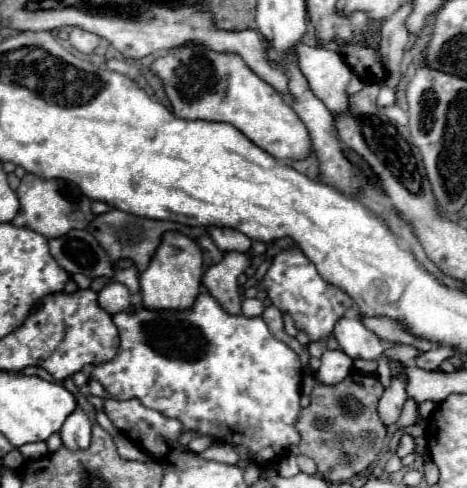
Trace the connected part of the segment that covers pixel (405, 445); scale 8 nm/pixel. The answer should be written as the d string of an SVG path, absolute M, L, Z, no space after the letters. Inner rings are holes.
M404 433L404 435L400 437L400 441L398 441L396 453L398 453L400 457L404 457L404 455L408 455L408 453L412 453L412 451L414 451L414 437L408 435L408 433Z

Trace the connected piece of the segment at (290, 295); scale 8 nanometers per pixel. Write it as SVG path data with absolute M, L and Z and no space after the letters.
M298 247L286 249L286 251L282 251L280 255L274 257L272 267L264 275L260 287L268 289L270 301L280 311L288 311L292 315L296 327L306 331L312 341L326 339L332 333L332 325L336 323L336 317L342 317L344 311L348 307L352 307L352 299L344 291L326 283L318 275L314 263L308 261L308 257Z

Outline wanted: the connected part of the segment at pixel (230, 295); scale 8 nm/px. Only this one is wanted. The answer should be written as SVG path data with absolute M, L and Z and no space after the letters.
M226 253L224 259L210 269L206 269L202 283L208 293L220 303L220 307L230 315L242 313L242 299L238 293L238 275L250 267L250 257L246 253Z

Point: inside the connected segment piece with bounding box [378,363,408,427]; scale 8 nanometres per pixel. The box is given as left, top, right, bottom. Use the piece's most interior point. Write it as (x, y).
(390, 405)

